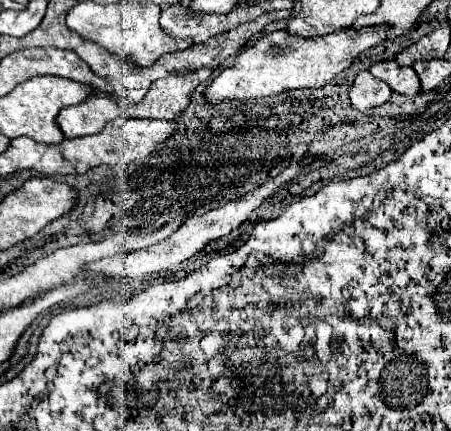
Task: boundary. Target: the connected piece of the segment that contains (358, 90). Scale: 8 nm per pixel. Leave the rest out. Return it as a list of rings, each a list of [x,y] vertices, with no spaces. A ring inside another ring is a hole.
[[[363,70],[357,74],[357,78],[351,86],[349,98],[351,98],[353,108],[365,112],[365,110],[385,104],[391,98],[391,88],[385,82],[381,82],[379,78],[375,78],[369,70]]]

